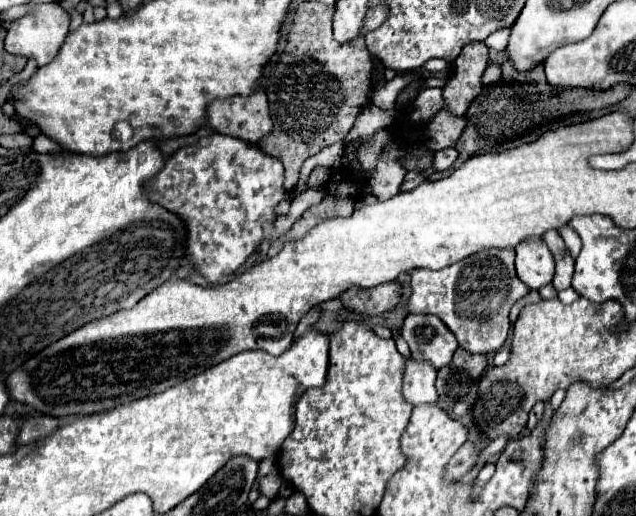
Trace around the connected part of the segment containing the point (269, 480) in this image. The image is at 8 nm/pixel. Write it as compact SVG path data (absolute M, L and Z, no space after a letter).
M273 469L269 475L259 477L259 493L267 495L269 499L275 499L277 497L279 487L281 487L281 475L279 475L277 469Z

